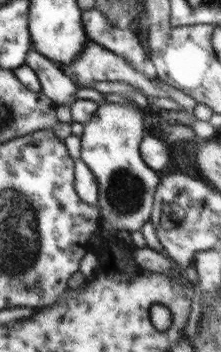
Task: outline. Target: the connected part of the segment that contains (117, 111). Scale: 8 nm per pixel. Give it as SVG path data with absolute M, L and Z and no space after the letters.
M106 102L99 105L92 119L85 123L81 139L81 160L92 170L99 185L97 207L110 227L100 228L102 240L116 238L119 230L140 231L151 220L154 194L161 177L146 165L139 150L144 137L145 112L136 107Z

